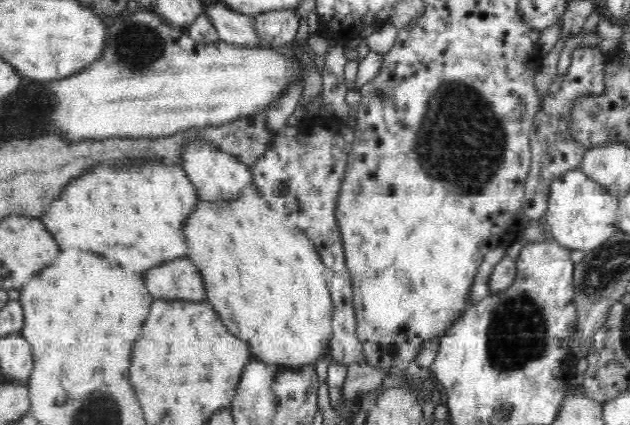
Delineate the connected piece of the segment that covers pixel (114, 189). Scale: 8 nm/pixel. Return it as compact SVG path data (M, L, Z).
M181 166L175 168L119 168L119 172L111 172L111 168L95 168L91 176L83 176L83 180L75 180L63 196L59 196L59 204L51 204L51 212L41 216L43 224L55 232L55 240L59 240L61 248L81 248L91 250L107 260L113 260L113 250L121 252L121 262L117 264L129 266L129 272L145 272L149 268L159 266L161 262L181 258L187 252L183 242L181 226L187 216L195 208L198 188L190 181L190 177Z

